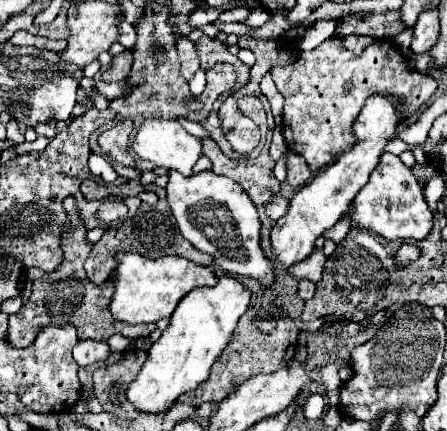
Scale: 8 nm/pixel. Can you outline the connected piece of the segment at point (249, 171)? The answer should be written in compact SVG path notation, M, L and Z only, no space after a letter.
M202 138L202 152L212 160L212 170L234 178L256 206L266 204L280 190L280 182L274 178L274 160L269 154L270 143L265 145L260 156L252 160L230 160L226 158L212 138Z

